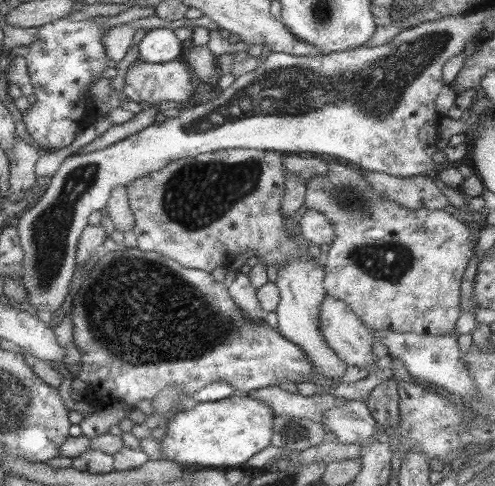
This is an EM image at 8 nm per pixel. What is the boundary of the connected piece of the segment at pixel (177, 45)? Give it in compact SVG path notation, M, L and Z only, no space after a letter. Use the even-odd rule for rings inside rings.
M164 27L149 29L137 44L137 61L149 64L163 64L176 60L184 51L181 43L171 29Z

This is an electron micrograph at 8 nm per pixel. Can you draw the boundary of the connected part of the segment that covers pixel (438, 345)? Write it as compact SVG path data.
M368 329L371 333L371 339L380 340L392 358L397 358L401 366L407 370L410 376L425 382L431 382L436 386L448 391L453 392L453 395L459 397L466 397L475 401L478 398L477 391L471 383L471 377L467 373L465 363L461 361L461 352L458 349L456 336L431 336L420 335L413 332L403 332L397 334L391 330L372 330Z

